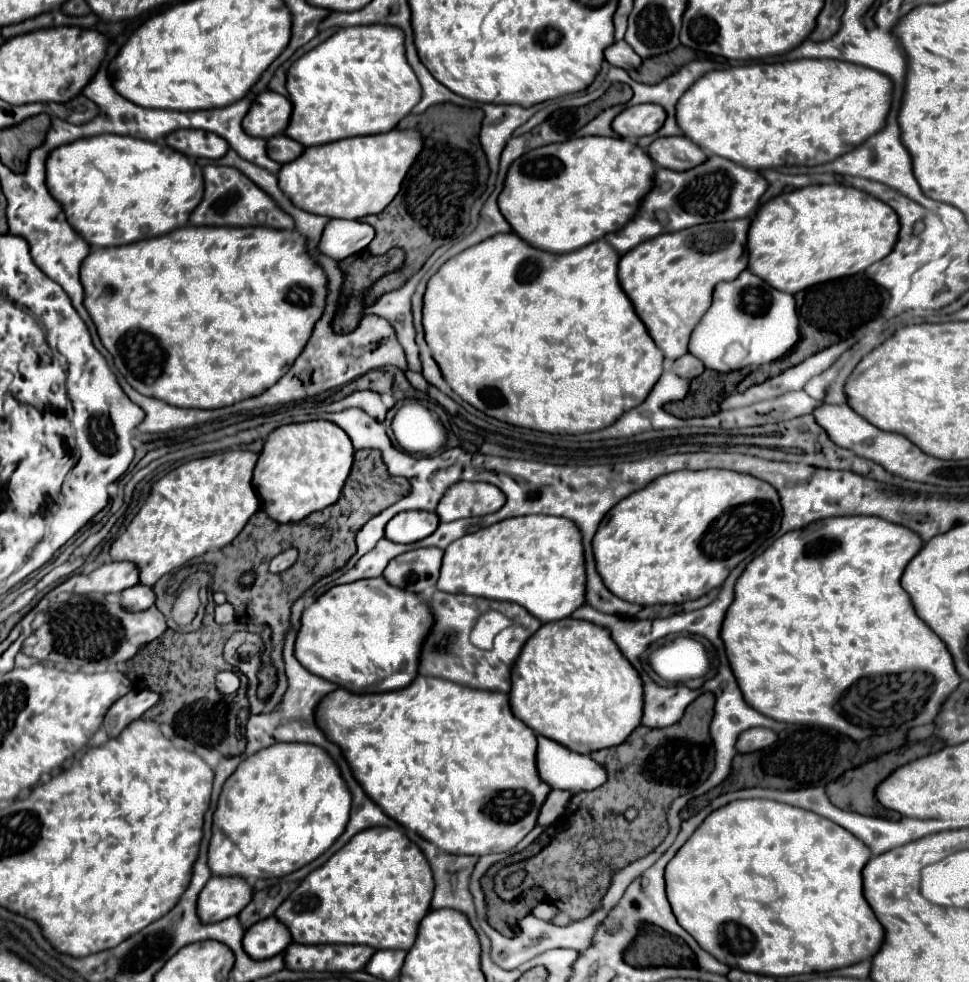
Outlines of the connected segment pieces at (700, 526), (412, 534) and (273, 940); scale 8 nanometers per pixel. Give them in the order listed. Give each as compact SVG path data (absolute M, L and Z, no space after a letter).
M728 469L676 471L622 499L592 539L596 571L620 599L636 605L684 603L720 587L728 573L780 529L776 489Z
M404 511L394 515L388 525L384 537L392 543L416 543L428 535L432 535L438 527L440 519L436 513L428 511Z
M274 917L258 921L250 929L246 929L242 939L242 947L250 959L268 959L272 955L280 955L288 945L288 929Z

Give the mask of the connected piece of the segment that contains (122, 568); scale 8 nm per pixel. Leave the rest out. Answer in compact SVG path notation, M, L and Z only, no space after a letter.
M104 563L88 575L74 575L64 589L82 593L122 593L138 583L138 569L132 563Z

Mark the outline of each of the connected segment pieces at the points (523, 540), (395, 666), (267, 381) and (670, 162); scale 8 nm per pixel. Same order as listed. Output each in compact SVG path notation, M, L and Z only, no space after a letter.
M526 515L512 517L490 527L484 527L476 533L464 535L448 545L444 551L440 583L436 587L446 593L464 593L476 595L484 599L496 601L512 601L528 609L542 623L566 619L584 605L584 551L582 551L582 535L578 527L564 517L548 517L548 515Z
M382 577L362 579L328 589L308 609L304 609L294 651L304 669L328 679L330 683L352 693L384 693L406 687L418 675L420 645L428 635L430 625L430 611L418 595L392 587Z
M180 227L162 237L152 237L112 249L94 249L80 267L80 281L84 283L84 307L92 317L102 345L114 357L114 365L126 377L126 381L142 395L160 399L174 407L188 409L218 409L234 405L242 399L264 393L292 367L302 353L314 323L324 311L326 279L324 271L306 255L304 237L296 231L278 231L268 227Z
M660 137L648 147L648 155L658 167L676 171L692 169L706 159L704 151L688 137Z

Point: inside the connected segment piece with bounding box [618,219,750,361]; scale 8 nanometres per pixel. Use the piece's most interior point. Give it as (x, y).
(670, 279)

